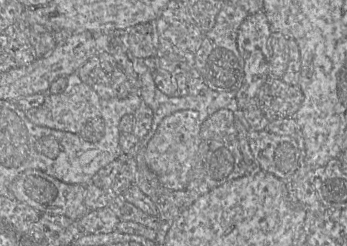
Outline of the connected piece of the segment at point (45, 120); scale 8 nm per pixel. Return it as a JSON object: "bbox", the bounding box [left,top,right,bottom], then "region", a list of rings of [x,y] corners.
{"bbox":[26,75,101,134],"region":[[[73,75],[73,83],[64,92],[52,94],[47,91],[47,96],[42,105],[26,111],[27,118],[38,126],[67,131],[78,134],[87,121],[101,114],[100,96],[85,82],[76,80]]]}

